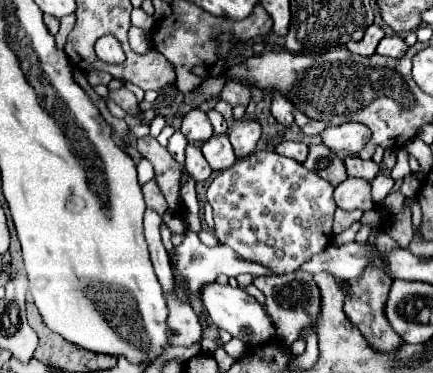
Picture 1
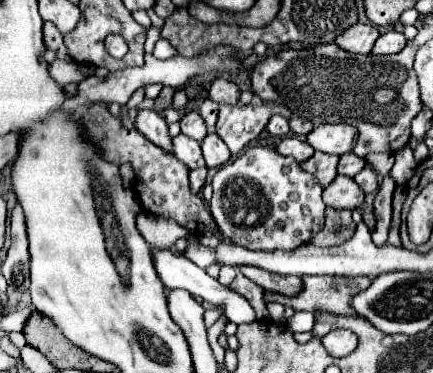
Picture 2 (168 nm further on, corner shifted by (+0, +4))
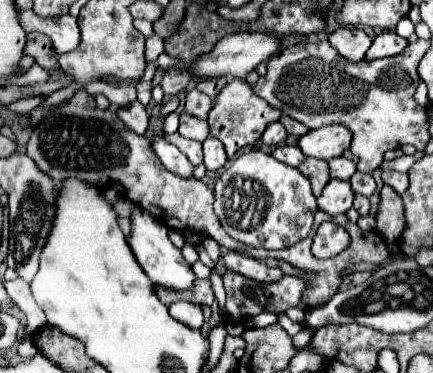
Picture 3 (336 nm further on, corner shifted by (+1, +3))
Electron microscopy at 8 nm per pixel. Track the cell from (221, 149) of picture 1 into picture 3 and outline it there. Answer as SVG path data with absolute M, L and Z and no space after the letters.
M208 137L204 143L204 165L208 171L218 171L226 163L224 145L216 137Z

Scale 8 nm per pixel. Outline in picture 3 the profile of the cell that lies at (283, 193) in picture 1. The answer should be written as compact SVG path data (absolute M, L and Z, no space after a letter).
M252 149L234 159L214 187L214 211L222 227L236 241L250 247L282 249L304 239L314 221L316 197L312 195L310 181L294 167L282 165L272 155Z

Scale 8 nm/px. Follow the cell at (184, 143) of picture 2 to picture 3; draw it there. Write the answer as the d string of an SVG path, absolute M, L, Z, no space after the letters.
M164 133L166 135L166 141L170 141L172 145L176 145L188 159L192 165L200 165L202 163L202 143L198 141L190 141L190 139L184 139L180 133Z

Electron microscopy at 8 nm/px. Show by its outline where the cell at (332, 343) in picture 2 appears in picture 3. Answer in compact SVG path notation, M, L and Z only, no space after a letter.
M306 327L304 331L300 331L298 335L294 335L294 337L292 337L292 345L294 345L294 347L298 347L298 349L306 349L306 345L308 345L308 343L310 343L310 339L312 339L312 335L314 335L314 329Z

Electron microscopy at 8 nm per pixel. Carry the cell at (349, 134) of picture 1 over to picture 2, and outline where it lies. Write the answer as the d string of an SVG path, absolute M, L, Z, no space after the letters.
M319 124L307 136L307 142L327 154L347 154L355 148L357 128L349 124Z

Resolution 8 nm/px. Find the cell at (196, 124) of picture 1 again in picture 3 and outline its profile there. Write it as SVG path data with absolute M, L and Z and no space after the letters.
M182 113L180 115L180 129L178 133L186 139L194 139L194 141L204 141L208 137L208 123L202 121L202 119L196 119L188 113Z

